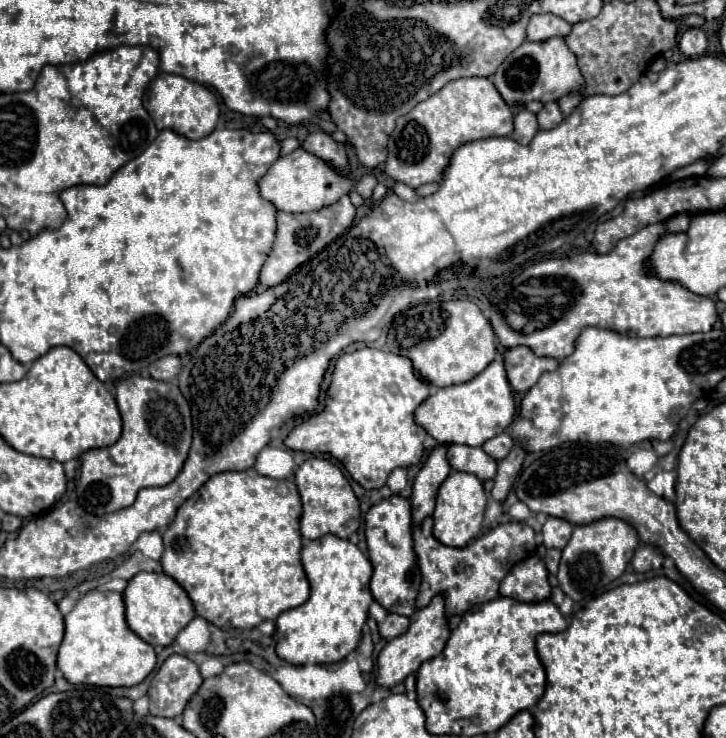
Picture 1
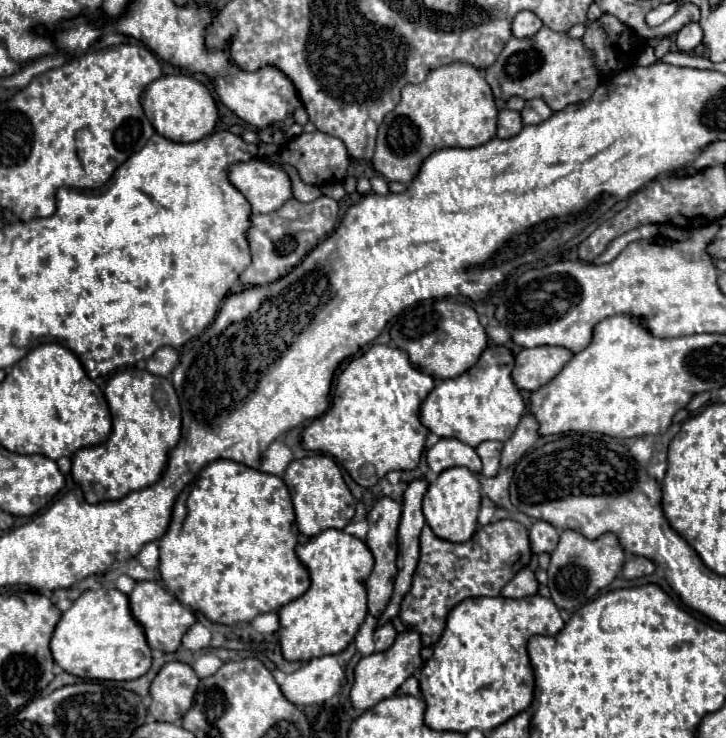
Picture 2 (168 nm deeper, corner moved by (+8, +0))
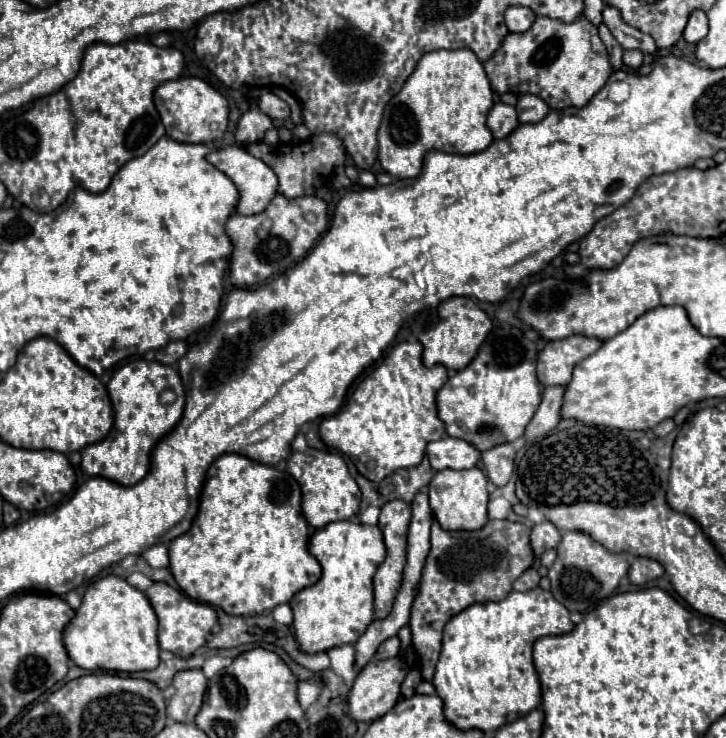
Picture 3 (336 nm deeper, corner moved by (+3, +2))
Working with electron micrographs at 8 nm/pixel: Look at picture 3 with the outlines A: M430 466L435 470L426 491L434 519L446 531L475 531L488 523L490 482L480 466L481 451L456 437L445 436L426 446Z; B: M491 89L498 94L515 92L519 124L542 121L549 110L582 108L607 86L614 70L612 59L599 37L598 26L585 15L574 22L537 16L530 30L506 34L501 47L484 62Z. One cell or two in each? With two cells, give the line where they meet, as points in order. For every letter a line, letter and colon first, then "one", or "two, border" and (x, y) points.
A: two, border (479, 465), (462, 469), (441, 468), (435, 472)
B: two, border (517, 94), (533, 93), (540, 97), (549, 109)

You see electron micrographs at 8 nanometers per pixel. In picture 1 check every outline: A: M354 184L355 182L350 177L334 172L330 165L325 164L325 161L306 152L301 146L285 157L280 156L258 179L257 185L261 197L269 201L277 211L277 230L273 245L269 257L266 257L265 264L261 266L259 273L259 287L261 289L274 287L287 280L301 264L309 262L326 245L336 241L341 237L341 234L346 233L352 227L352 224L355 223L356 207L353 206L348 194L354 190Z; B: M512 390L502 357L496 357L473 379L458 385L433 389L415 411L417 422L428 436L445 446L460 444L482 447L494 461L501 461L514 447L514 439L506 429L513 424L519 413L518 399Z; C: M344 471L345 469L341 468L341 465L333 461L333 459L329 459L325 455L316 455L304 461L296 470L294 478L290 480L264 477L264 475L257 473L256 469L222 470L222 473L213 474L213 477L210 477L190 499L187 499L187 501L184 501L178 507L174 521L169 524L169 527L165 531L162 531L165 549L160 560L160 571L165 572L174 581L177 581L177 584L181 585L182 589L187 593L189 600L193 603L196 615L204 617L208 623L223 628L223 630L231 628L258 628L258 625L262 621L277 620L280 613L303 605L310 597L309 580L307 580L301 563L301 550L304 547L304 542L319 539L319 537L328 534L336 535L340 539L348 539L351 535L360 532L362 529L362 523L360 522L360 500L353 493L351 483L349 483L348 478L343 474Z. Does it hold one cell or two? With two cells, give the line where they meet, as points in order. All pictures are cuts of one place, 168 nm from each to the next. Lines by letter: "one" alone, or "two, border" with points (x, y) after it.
A: two, border (347, 195), (343, 194), (336, 201), (316, 210), (307, 212), (277, 212)
B: two, border (506, 432), (492, 436), (482, 446)
C: two, border (293, 479), (301, 502), (299, 532), (305, 540)

